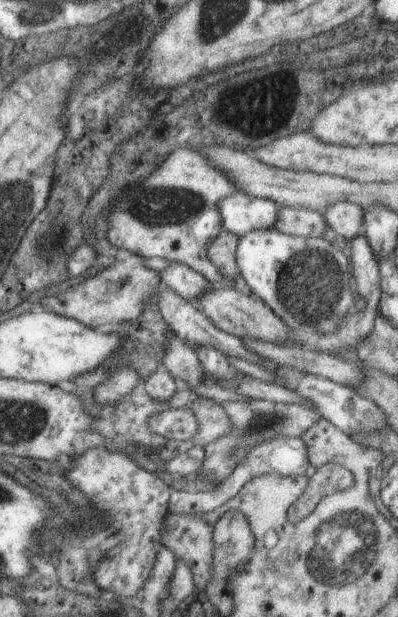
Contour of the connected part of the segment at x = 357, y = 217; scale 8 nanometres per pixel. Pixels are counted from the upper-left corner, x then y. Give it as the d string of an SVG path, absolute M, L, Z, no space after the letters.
M336 202L323 213L323 216L326 224L339 234L341 241L352 241L365 232L362 228L364 210L359 205Z

